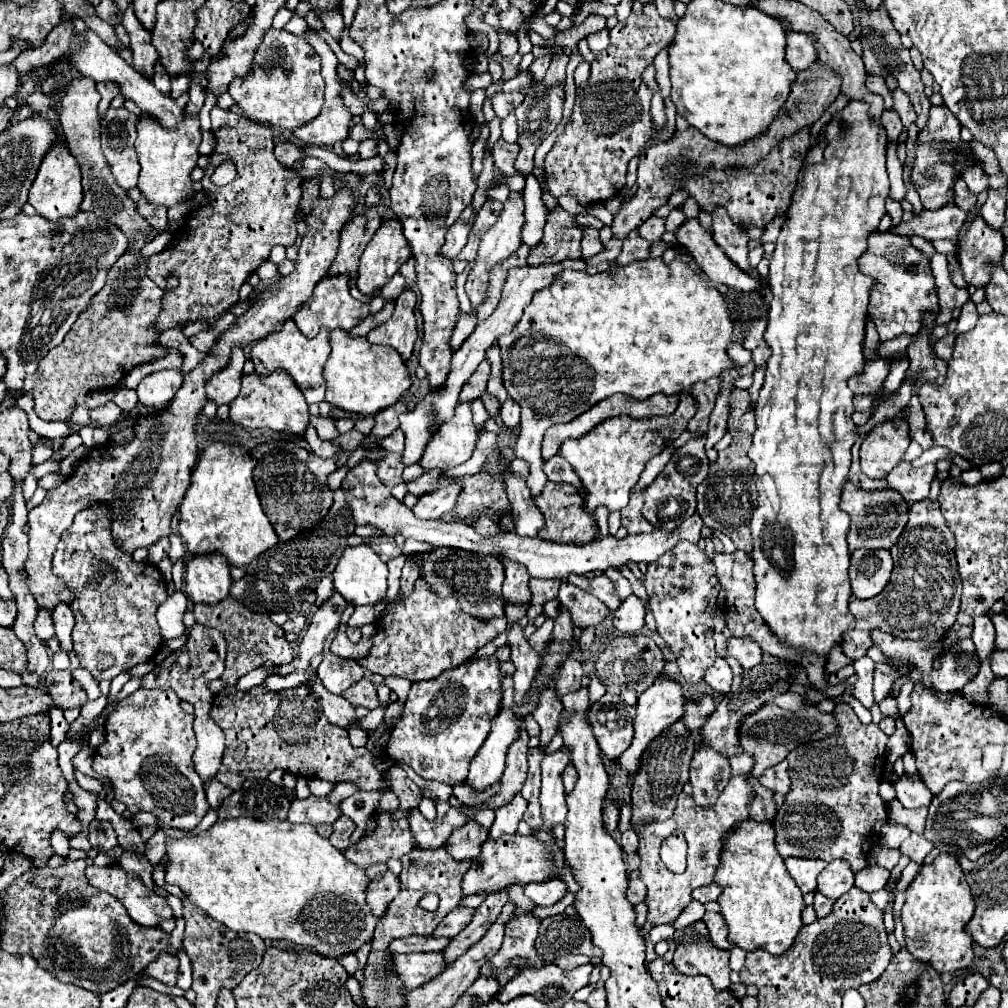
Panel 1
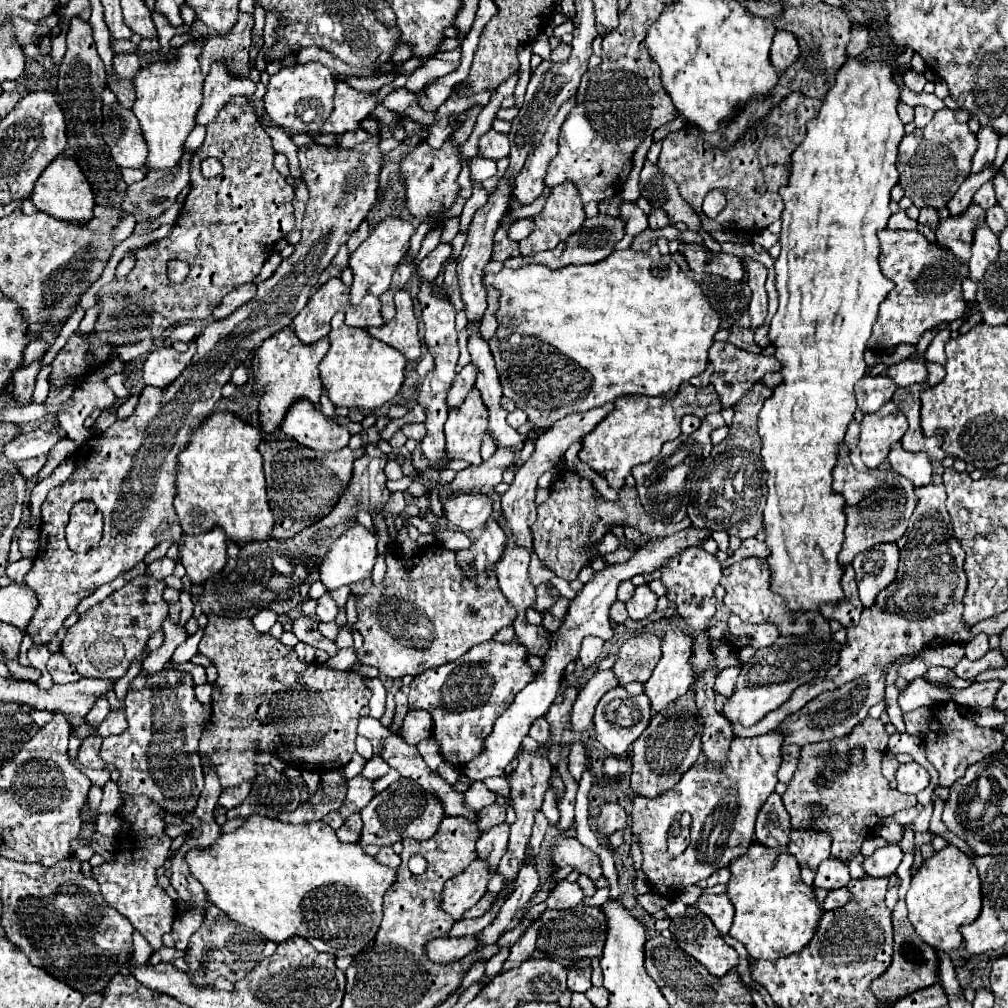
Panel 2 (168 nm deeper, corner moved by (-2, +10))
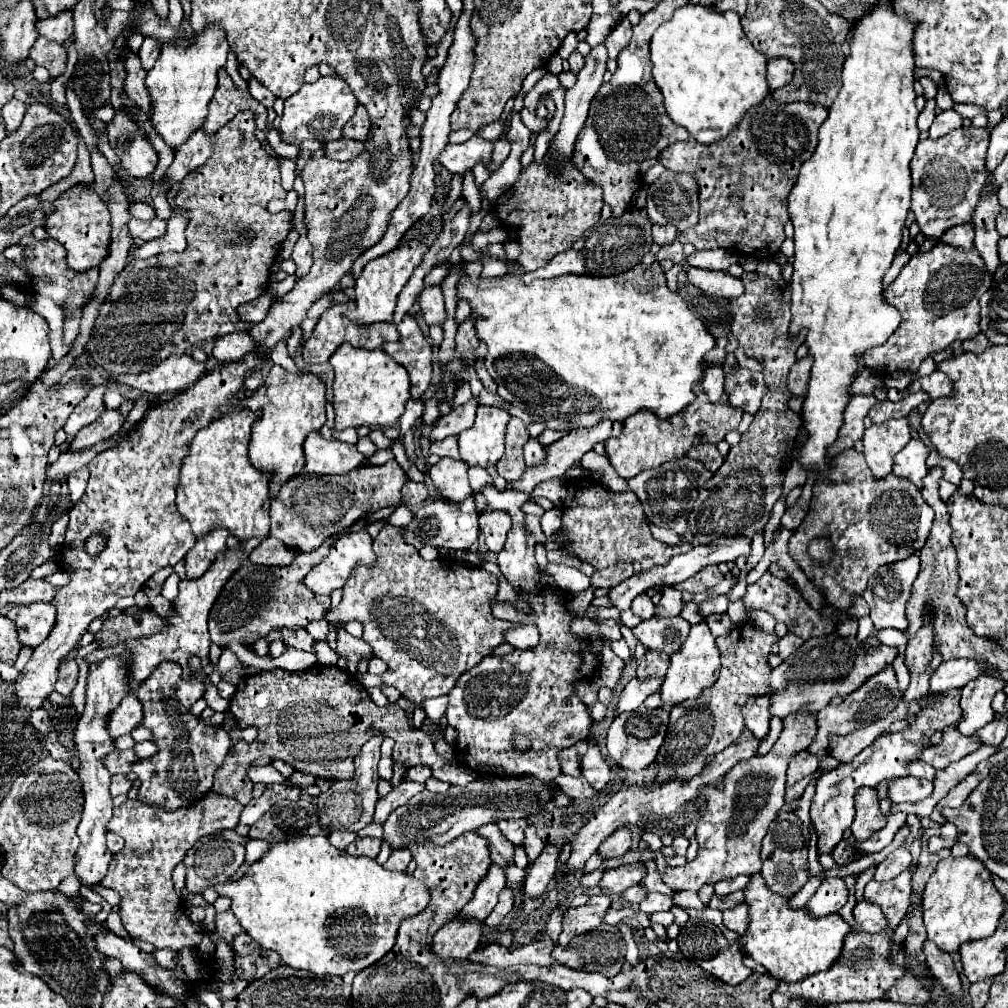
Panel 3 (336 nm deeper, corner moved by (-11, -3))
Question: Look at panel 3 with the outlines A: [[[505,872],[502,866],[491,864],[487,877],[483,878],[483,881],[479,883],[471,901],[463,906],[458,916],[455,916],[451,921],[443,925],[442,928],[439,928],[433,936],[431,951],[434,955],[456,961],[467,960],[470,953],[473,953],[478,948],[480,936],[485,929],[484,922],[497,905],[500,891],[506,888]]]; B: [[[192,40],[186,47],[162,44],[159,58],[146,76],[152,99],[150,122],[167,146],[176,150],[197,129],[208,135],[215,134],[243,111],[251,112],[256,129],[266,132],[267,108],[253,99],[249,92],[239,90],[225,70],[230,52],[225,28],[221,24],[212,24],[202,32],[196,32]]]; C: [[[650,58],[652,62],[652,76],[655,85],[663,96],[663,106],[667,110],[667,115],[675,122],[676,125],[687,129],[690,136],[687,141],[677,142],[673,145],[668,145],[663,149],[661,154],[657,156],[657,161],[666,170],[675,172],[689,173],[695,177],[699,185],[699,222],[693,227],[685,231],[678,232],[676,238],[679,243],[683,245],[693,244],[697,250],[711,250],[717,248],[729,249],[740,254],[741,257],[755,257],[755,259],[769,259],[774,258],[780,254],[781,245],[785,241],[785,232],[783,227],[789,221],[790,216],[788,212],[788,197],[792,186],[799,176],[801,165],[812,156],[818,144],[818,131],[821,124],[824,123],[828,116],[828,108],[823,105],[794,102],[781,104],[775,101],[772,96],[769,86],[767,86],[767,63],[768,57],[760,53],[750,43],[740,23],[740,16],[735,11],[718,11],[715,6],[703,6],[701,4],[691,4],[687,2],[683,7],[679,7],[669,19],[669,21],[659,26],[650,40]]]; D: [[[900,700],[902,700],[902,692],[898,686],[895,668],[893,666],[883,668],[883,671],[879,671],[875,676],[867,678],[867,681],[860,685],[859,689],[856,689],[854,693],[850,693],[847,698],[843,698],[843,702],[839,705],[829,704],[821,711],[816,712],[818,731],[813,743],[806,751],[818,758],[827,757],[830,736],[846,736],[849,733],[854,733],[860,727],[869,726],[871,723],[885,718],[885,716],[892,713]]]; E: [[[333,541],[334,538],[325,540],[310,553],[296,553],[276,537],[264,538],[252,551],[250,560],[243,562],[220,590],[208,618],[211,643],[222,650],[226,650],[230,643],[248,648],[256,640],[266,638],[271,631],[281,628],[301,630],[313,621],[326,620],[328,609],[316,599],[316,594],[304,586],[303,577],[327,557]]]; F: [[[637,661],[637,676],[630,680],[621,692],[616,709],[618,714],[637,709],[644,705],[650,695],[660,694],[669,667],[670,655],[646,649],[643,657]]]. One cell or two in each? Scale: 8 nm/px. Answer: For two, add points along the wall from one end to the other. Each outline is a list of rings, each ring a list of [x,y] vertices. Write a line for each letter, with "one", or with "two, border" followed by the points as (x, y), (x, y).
A: two, border (459, 915), (461, 920), (476, 919), (483, 924)
B: two, border (224, 68), (217, 72), (216, 88), (208, 102), (206, 117), (200, 128)
C: two, border (770, 93), (750, 108), (734, 129), (719, 140), (705, 144), (690, 136)
D: one
E: two, border (296, 553), (292, 561), (284, 566), (255, 564), (250, 559)
F: two, border (635, 678), (642, 679), (649, 676), (663, 678)

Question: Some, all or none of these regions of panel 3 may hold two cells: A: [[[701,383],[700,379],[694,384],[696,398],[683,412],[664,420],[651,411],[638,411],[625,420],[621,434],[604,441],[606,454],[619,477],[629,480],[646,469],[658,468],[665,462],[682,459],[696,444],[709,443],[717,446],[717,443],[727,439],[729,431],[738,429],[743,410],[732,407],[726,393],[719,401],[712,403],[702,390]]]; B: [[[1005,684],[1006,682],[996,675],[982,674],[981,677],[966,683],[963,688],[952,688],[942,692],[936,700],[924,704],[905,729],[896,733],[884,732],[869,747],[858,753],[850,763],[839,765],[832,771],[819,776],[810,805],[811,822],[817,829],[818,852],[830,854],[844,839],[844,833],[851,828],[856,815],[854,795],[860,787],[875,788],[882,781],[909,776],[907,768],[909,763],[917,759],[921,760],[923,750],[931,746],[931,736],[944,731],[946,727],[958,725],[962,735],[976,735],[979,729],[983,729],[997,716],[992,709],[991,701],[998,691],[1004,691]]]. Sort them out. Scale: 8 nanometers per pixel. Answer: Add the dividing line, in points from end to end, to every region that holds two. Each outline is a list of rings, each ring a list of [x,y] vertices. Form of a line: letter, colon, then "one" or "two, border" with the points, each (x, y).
A: one
B: two, border (962, 688), (959, 694), (961, 716), (958, 724)

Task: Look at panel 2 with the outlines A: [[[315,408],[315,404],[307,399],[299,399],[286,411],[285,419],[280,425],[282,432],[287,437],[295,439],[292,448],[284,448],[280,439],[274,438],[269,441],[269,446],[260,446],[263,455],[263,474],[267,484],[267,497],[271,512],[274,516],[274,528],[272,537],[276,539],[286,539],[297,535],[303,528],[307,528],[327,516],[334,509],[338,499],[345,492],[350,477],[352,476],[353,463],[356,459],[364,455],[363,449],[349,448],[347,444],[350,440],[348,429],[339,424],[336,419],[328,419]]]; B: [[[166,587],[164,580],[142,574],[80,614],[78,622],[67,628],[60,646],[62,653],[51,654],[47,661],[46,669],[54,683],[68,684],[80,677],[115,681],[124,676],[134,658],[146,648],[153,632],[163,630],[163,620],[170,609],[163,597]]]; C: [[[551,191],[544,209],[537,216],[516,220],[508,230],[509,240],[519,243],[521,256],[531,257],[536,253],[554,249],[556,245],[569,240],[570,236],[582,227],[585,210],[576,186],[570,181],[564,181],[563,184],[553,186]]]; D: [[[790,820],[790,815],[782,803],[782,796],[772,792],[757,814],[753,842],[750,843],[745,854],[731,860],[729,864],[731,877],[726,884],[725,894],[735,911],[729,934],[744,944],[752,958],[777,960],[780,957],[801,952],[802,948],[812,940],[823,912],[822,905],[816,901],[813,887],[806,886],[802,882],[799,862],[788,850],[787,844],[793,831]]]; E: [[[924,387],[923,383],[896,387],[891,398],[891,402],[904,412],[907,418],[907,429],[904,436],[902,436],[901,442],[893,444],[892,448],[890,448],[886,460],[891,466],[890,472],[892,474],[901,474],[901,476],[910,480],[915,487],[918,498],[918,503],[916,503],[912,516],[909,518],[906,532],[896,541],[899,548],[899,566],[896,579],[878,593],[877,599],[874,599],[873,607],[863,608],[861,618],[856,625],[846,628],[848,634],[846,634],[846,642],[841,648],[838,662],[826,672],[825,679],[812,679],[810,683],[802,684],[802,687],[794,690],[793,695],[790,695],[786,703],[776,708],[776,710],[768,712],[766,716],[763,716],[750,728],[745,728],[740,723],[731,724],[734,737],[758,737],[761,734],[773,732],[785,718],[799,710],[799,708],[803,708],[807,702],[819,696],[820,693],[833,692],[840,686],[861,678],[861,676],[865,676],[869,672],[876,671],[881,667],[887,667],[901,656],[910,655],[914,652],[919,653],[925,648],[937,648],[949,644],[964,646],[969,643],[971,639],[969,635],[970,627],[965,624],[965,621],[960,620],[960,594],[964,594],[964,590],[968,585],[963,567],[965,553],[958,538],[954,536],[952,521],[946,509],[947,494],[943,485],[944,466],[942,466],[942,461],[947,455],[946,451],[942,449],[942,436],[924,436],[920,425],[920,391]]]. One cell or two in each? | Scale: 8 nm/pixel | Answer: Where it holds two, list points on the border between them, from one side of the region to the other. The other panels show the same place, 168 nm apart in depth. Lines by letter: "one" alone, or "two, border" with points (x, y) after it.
A: two, border (299, 444), (317, 451), (337, 450), (346, 444)
B: two, border (60, 653), (74, 666), (81, 676)
C: two, border (533, 217), (531, 232), (518, 242)
D: two, border (754, 840), (776, 849), (786, 847)
E: two, border (901, 442), (907, 450), (922, 450), (932, 466), (930, 481), (915, 489)

